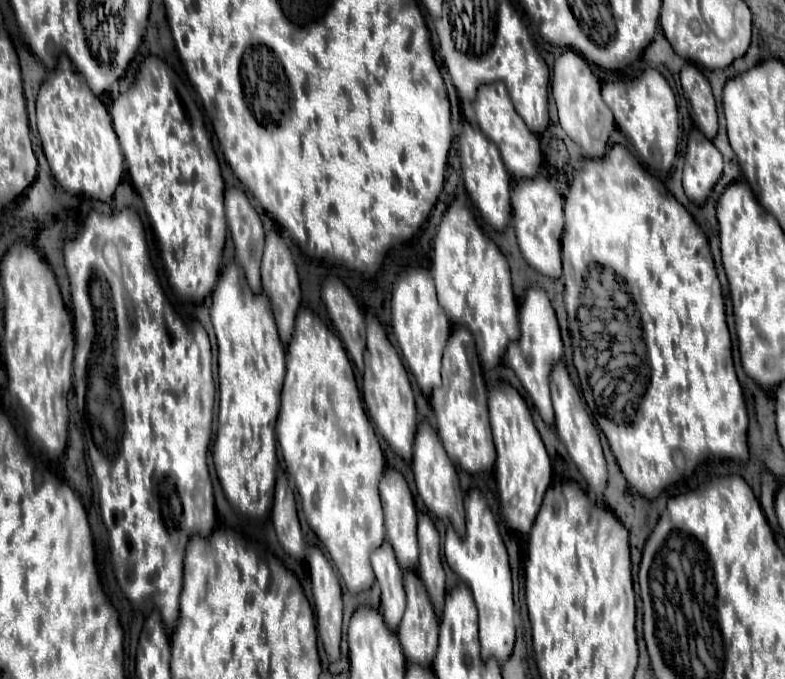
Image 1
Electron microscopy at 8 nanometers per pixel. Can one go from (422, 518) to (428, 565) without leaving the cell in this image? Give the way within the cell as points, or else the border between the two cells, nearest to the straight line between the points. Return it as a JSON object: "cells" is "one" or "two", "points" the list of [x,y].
{"cells":"one","points":[[433,558]]}

